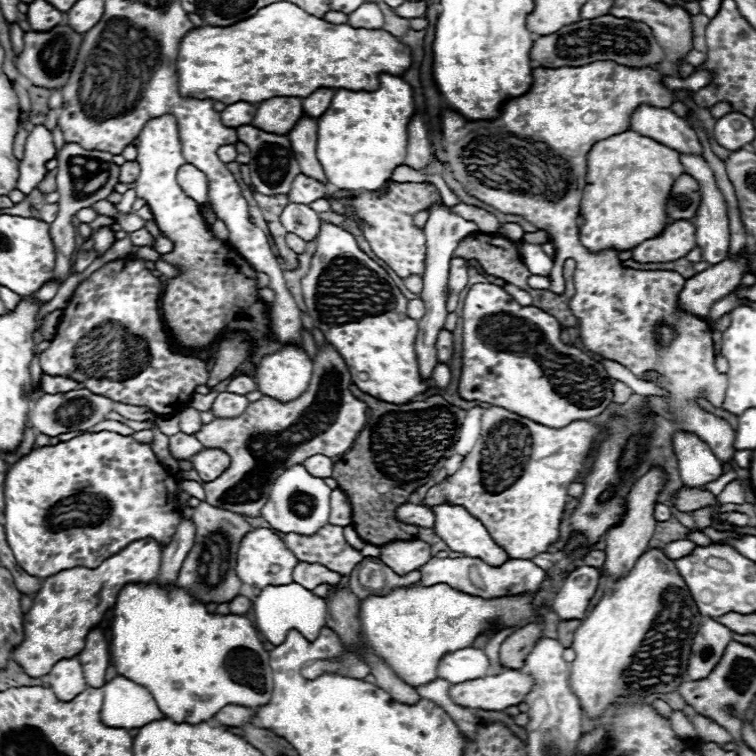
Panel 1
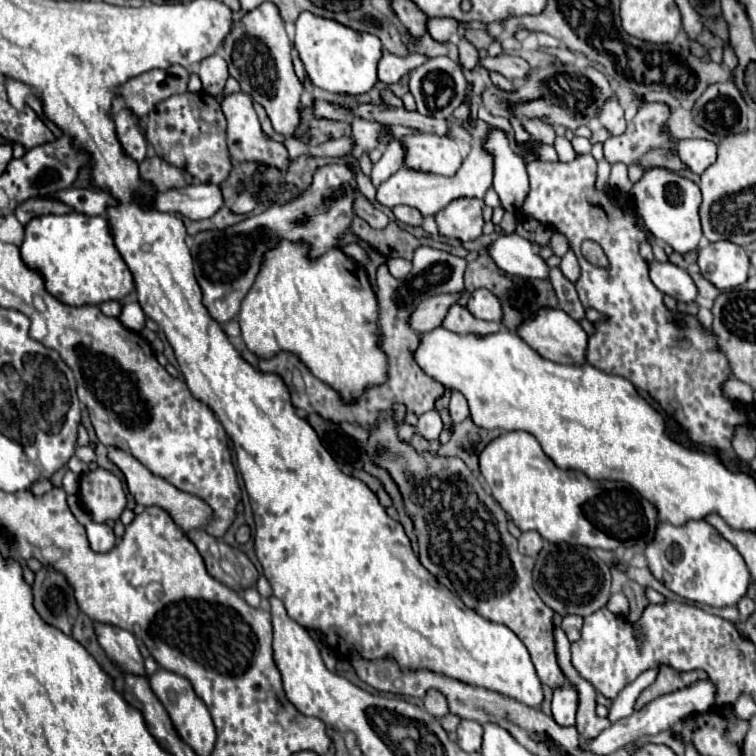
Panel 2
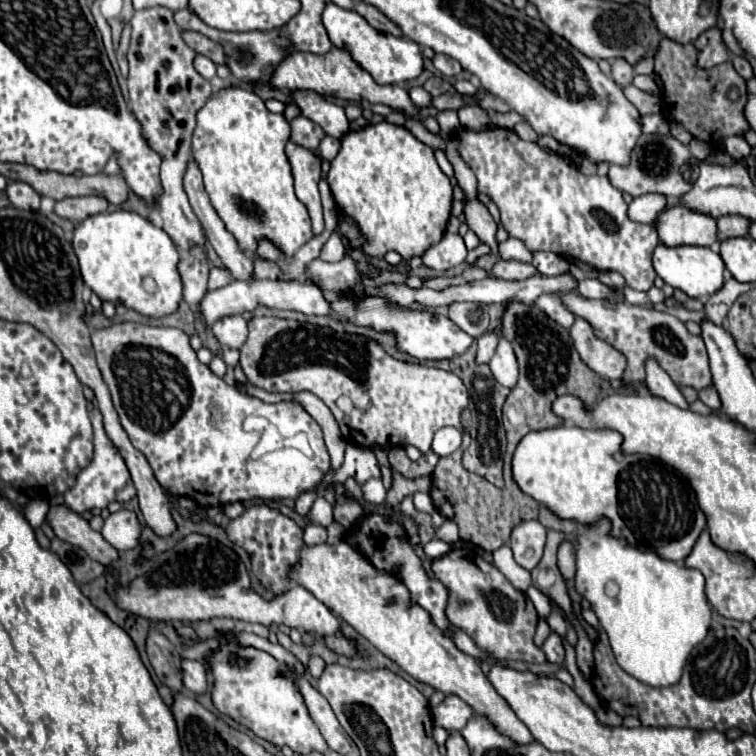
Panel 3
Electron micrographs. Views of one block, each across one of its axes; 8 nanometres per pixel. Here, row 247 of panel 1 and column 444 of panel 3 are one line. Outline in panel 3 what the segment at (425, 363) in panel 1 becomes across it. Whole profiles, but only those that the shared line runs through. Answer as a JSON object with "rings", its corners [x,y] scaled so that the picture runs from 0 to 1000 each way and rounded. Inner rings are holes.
{"rings":[[[590,563],[590,566],[582,566],[577,574],[574,574],[574,582],[571,582],[571,598],[582,606],[598,601],[611,585],[611,574],[606,566],[598,566],[598,563]]]}

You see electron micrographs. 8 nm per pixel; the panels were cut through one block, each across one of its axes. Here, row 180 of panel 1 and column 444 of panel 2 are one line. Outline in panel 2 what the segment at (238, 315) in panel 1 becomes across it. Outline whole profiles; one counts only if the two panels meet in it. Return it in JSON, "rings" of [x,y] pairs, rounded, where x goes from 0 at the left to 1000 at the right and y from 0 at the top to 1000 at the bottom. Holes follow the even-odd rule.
{"rings":[[[548,175],[529,183],[537,196],[534,217],[550,228],[601,233],[611,217],[611,201],[603,185],[563,175]]]}

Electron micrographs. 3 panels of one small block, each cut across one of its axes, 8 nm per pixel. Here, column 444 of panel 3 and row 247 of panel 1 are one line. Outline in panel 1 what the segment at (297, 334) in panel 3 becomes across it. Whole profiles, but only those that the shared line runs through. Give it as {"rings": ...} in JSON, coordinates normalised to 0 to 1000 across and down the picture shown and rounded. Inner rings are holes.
{"rings":[[[513,241],[516,254],[508,259],[497,259],[497,254],[474,254],[468,265],[437,265],[439,278],[447,283],[455,283],[455,272],[468,272],[474,286],[484,291],[487,299],[476,302],[481,304],[481,315],[487,317],[495,336],[508,344],[529,368],[537,368],[542,362],[561,362],[563,357],[563,315],[561,307],[556,307],[548,299],[548,283],[569,275],[574,269],[586,270],[579,251],[574,243],[548,243],[548,241]]]}

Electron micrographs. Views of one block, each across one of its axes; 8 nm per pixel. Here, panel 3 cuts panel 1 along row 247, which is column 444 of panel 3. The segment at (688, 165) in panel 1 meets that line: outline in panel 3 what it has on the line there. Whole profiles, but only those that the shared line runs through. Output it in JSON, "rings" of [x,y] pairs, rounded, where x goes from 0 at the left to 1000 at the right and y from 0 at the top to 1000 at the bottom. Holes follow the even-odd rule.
{"rings":[[[590,921],[579,934],[571,937],[574,958],[585,960],[595,971],[608,968],[611,960],[616,960],[616,955],[622,952],[622,947],[624,947],[622,934],[616,934],[616,929],[608,926],[606,921]]]}

